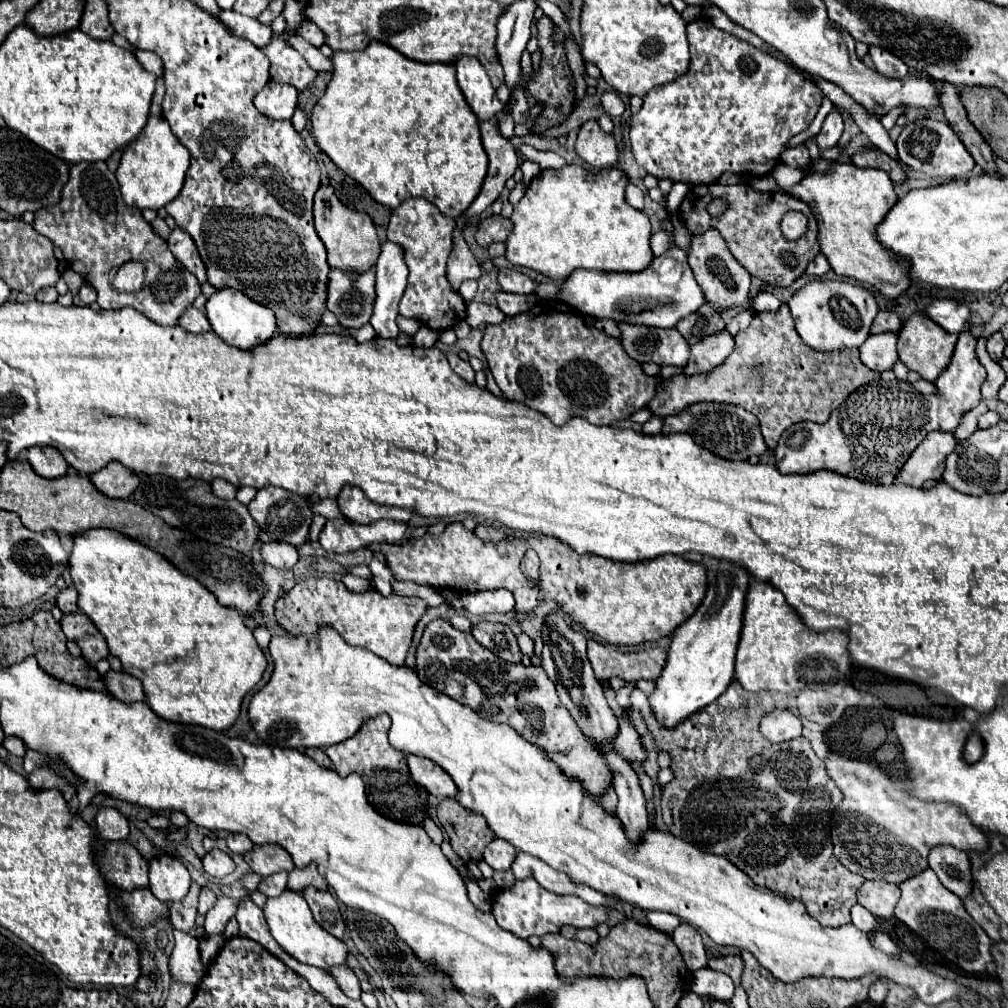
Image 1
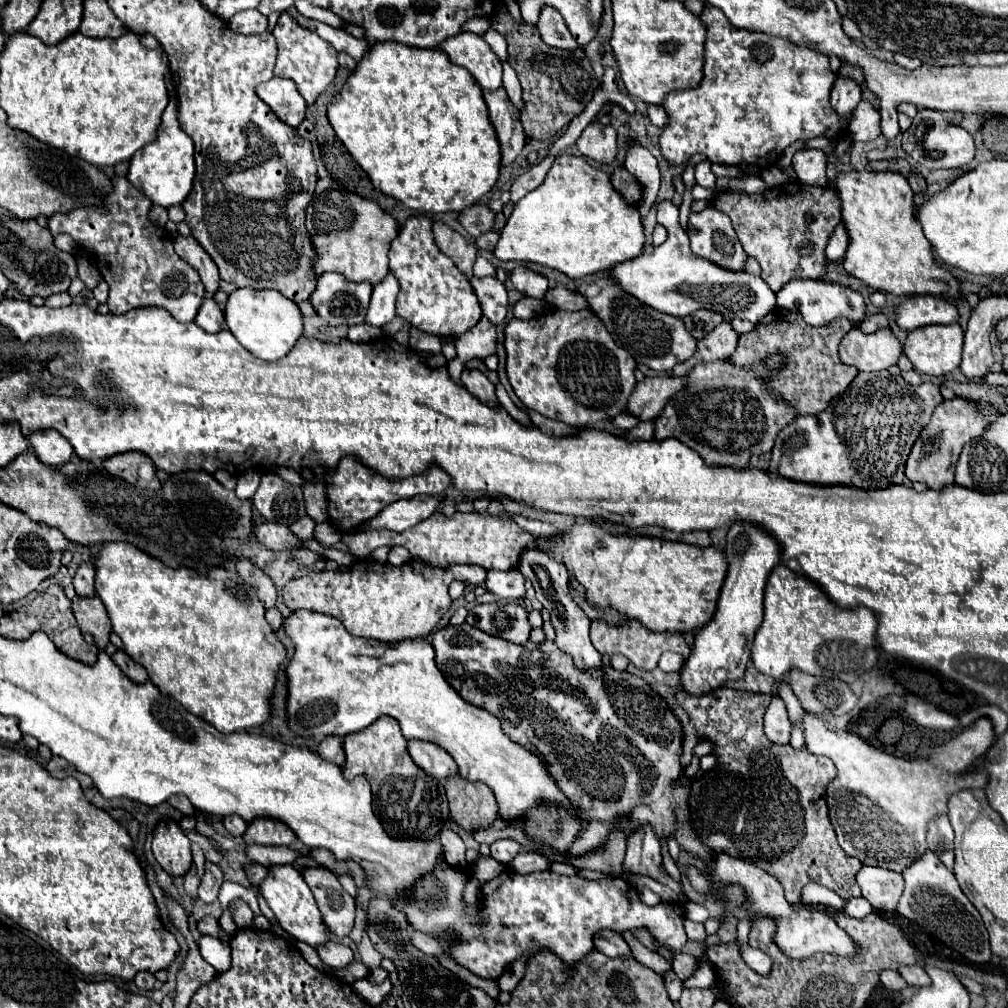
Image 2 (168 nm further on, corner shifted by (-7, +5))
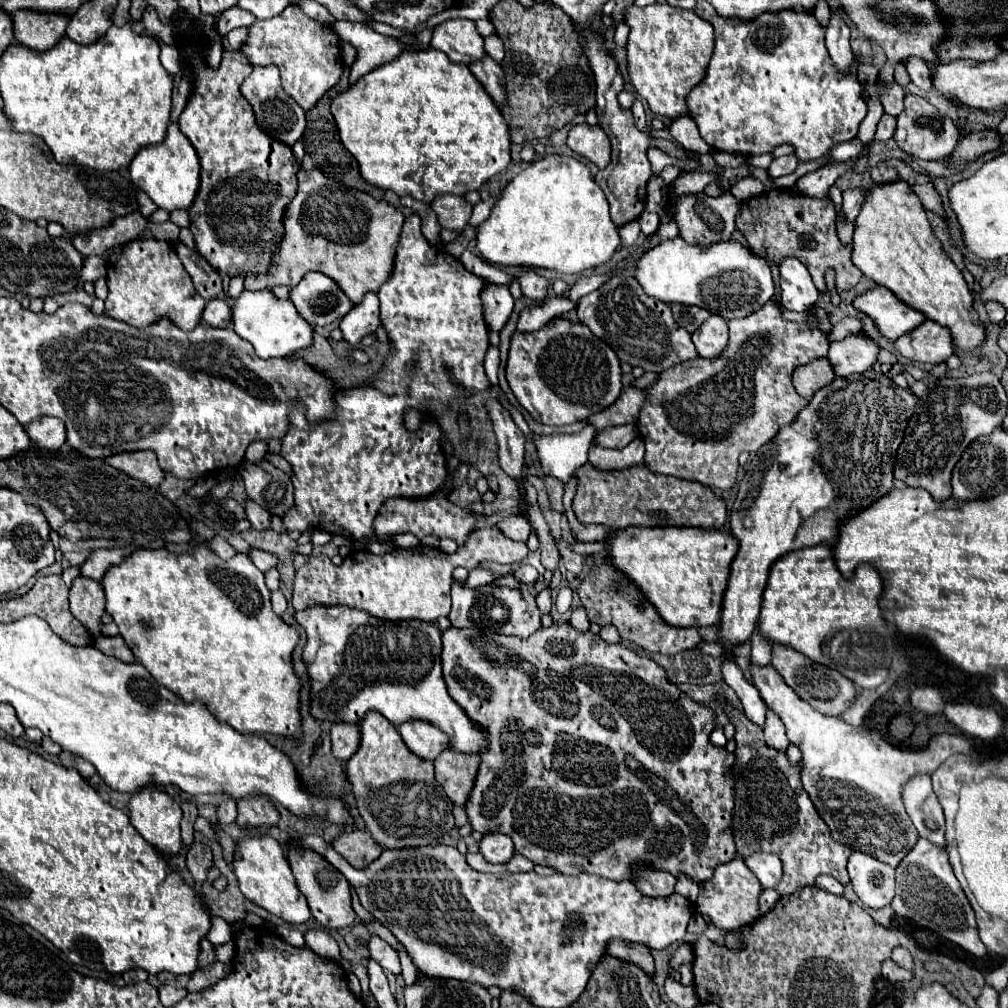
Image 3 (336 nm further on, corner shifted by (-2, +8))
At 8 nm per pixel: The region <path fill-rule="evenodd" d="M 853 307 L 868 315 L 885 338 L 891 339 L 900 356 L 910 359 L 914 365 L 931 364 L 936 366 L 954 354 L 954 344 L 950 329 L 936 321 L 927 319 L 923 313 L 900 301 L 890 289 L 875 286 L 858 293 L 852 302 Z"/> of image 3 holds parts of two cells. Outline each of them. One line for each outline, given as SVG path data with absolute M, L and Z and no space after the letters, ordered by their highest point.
M882 286L858 293L852 305L868 315L882 335L891 341L916 329L926 319L923 313L906 305L890 289Z
M927 318L916 329L898 337L894 346L900 356L910 359L914 365L928 363L936 366L954 354L950 329Z

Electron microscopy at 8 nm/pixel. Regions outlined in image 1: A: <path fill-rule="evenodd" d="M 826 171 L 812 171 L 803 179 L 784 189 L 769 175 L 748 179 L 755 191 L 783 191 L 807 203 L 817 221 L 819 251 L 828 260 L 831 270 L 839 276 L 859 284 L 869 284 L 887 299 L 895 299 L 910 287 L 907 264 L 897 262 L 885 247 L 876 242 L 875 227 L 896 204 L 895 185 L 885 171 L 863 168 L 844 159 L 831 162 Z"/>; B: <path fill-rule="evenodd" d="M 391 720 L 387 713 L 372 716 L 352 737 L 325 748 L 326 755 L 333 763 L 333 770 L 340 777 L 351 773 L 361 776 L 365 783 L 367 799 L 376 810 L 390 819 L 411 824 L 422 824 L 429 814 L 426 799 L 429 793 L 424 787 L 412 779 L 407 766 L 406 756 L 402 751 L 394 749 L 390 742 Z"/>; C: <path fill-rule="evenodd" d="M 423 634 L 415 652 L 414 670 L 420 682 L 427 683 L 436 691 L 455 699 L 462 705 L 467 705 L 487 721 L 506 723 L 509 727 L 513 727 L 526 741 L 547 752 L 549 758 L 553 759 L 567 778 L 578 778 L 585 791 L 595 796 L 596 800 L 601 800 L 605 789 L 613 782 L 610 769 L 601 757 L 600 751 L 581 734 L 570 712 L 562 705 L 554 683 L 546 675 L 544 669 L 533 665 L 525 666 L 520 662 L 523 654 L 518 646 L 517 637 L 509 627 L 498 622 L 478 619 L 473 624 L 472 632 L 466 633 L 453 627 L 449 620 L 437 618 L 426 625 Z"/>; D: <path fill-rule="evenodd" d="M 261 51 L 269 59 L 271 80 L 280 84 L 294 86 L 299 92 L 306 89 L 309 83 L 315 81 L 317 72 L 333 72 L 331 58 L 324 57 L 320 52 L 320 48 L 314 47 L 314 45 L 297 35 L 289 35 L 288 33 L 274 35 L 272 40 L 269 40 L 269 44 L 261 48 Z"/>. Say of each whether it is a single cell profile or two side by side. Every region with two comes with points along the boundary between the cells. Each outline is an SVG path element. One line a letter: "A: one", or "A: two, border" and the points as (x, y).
A: one
B: one
C: two, border (471, 633), (484, 647), (505, 661), (520, 662)
D: two, border (283, 34), (282, 37), (317, 71)

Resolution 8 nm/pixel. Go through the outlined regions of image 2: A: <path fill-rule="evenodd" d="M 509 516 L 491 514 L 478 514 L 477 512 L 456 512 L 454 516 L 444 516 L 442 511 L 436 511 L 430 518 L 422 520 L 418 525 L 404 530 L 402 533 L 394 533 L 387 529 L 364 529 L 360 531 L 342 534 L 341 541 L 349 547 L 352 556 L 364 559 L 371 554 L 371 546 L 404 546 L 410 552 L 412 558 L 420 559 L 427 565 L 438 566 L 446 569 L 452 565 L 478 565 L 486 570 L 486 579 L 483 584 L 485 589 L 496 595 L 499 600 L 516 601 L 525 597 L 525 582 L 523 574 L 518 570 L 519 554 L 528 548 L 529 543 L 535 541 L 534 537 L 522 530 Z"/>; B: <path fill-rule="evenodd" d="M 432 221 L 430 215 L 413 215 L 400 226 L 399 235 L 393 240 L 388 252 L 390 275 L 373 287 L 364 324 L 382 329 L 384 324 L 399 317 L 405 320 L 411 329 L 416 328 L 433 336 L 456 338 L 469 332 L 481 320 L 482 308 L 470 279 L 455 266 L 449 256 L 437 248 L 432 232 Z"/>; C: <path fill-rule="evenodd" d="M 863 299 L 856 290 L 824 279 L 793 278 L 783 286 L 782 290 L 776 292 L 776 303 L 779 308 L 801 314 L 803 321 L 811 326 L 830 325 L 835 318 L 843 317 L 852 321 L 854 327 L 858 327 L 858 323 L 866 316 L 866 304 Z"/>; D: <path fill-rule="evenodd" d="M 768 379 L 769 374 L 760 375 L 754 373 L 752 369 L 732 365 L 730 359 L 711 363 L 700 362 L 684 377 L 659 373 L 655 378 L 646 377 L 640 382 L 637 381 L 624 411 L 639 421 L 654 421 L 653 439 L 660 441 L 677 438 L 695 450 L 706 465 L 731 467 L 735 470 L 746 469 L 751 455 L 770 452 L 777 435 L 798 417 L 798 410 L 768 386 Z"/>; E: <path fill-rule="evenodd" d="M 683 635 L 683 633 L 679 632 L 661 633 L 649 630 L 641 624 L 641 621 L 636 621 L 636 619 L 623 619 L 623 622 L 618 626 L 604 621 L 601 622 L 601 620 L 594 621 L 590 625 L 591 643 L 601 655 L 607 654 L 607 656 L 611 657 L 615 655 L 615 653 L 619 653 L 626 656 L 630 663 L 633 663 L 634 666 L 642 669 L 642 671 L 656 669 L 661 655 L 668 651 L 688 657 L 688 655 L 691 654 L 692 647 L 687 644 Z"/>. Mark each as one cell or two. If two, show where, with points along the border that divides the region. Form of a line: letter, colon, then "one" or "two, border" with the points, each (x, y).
A: two, border (516, 567), (514, 566), (510, 569), (490, 568), (486, 570)
B: two, border (390, 275), (396, 279), (398, 284), (394, 306), (396, 316)
C: one
D: two, border (684, 376), (685, 382), (682, 387), (666, 402), (653, 420)
E: one

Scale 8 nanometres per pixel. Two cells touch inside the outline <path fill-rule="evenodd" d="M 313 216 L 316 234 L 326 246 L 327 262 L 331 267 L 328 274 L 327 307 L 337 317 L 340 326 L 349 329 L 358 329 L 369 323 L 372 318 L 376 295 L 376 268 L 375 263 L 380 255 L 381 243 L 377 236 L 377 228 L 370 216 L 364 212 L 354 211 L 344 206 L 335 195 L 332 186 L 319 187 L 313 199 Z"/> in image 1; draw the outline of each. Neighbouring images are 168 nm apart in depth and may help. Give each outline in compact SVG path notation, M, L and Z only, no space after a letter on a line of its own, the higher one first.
M330 185L321 186L316 191L313 199L313 216L316 234L326 246L328 266L353 274L361 274L375 266L380 255L381 243L370 216L344 206Z
M375 266L370 267L366 272L361 272L361 274L331 268L328 280L327 307L337 317L340 326L349 330L358 329L369 323L377 297Z

